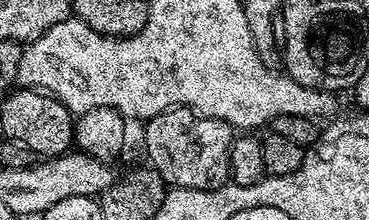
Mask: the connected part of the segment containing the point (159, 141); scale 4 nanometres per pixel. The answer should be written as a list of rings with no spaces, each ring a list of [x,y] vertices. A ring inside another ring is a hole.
[[[181,105],[157,112],[147,123],[150,123],[146,127],[146,147],[150,150],[150,161],[171,184],[215,191],[228,182],[230,147],[236,138],[235,128],[229,123]]]

